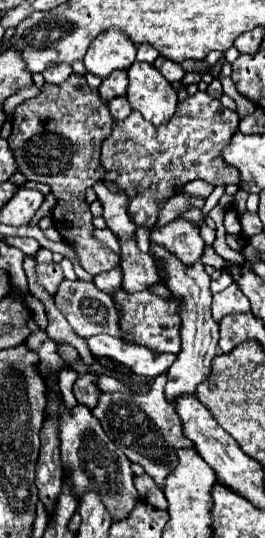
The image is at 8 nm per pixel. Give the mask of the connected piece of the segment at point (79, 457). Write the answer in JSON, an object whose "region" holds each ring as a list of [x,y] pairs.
{"region":[[[62,405],[60,419],[60,453],[64,469],[70,469],[70,477],[74,481],[74,493],[80,497],[86,491],[100,493],[104,505],[108,507],[114,521],[126,519],[138,501],[138,491],[134,487],[134,473],[130,469],[128,457],[114,447],[114,443],[106,437],[100,421],[92,417],[90,409],[84,405],[68,411]]]}

